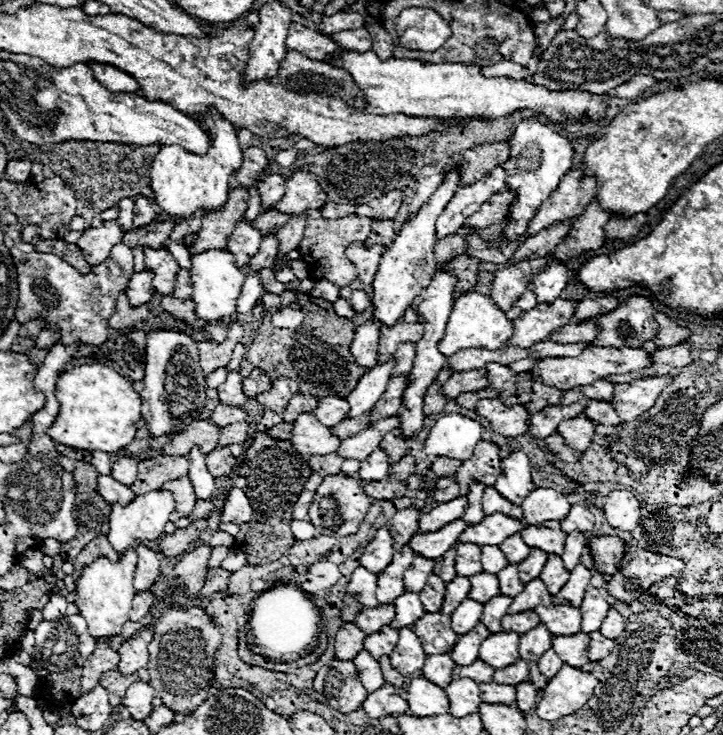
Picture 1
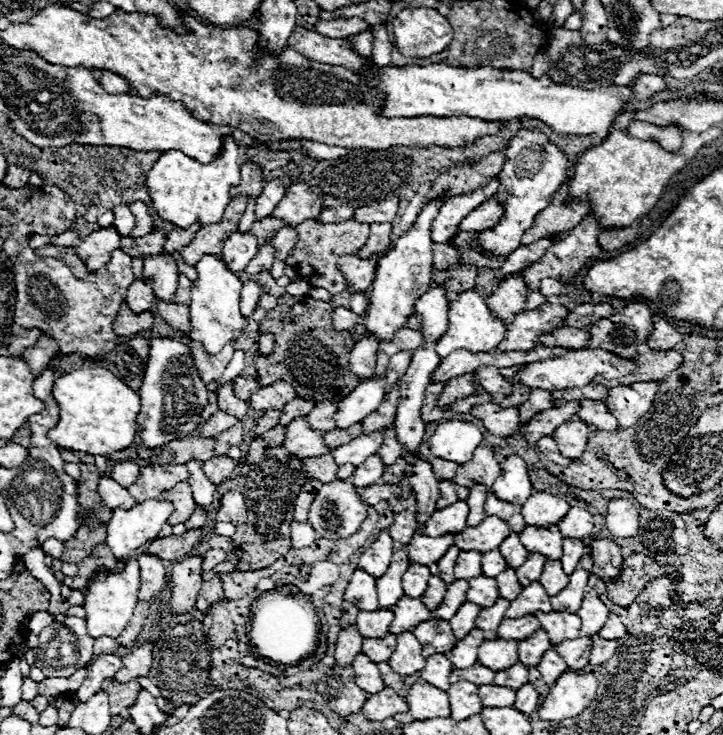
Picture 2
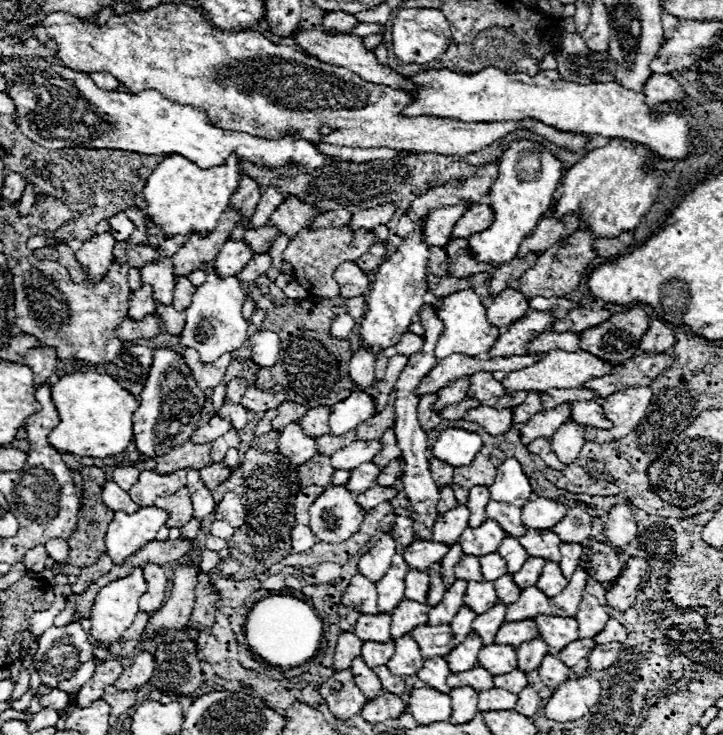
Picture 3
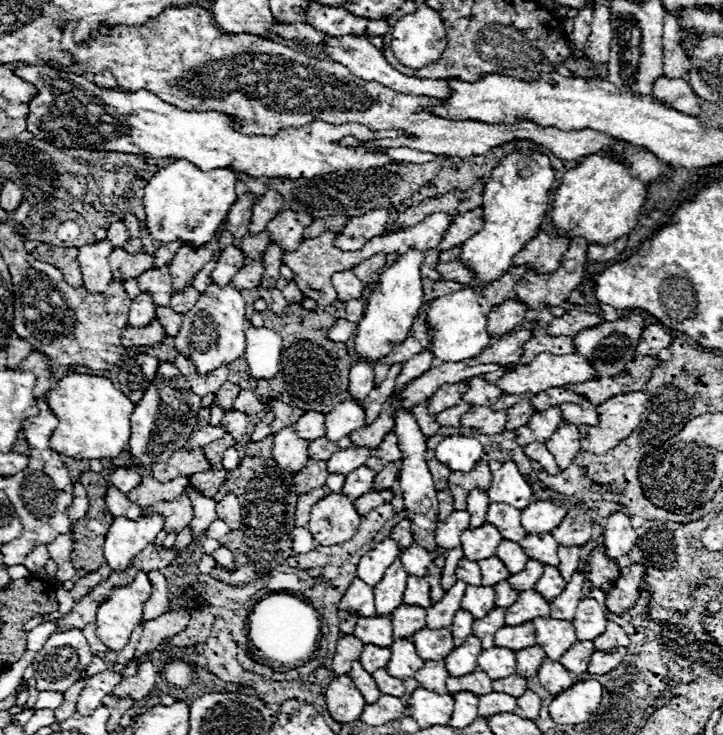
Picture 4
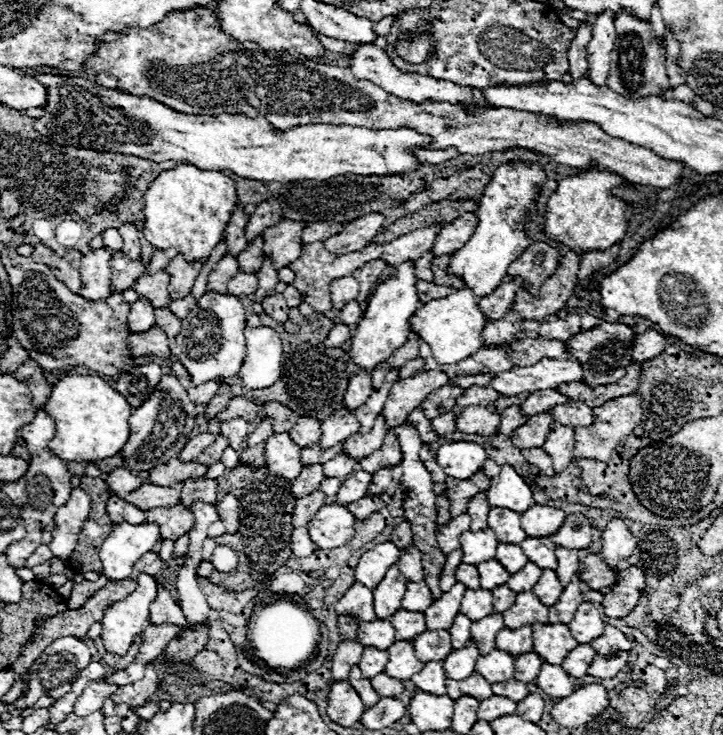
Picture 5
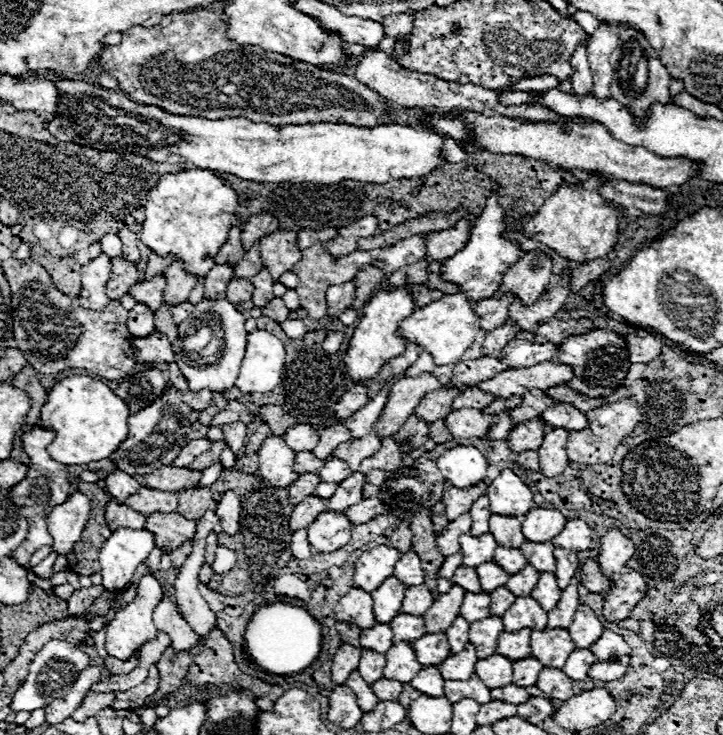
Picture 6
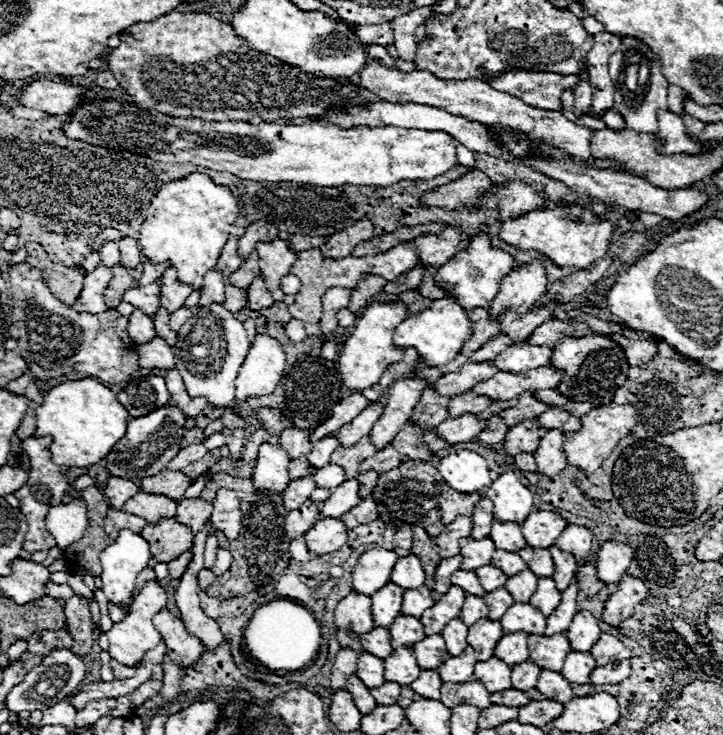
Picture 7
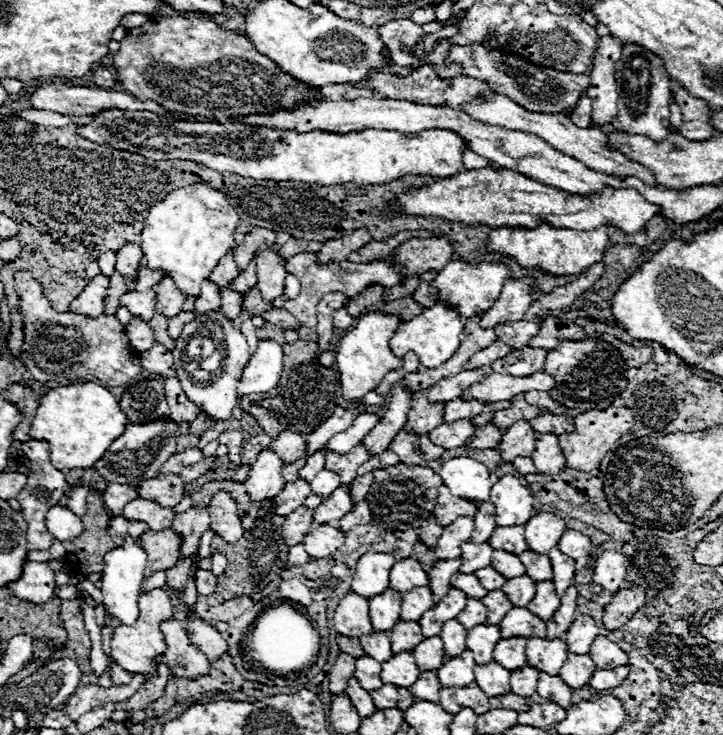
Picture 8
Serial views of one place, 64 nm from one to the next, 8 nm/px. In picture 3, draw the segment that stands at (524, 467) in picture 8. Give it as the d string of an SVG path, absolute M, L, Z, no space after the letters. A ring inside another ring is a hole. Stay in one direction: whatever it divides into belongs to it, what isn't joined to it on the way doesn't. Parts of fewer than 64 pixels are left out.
M534 440L534 442L528 446L528 450L530 450L532 454L538 454L548 466L552 466L552 468L556 468L556 470L564 470L564 468L566 468L566 464L562 464L562 462L554 456L552 446L550 446L548 440Z

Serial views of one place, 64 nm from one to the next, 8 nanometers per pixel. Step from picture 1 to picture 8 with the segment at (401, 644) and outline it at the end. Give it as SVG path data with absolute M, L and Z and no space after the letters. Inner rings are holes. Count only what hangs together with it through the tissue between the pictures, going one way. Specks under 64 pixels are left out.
M398 652L390 660L382 662L382 682L396 684L398 688L408 688L420 676L420 668L412 652Z

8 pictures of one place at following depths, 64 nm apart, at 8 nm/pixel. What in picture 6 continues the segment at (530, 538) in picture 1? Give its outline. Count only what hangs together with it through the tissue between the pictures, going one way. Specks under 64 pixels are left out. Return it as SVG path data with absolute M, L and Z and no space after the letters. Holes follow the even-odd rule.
M524 542L520 546L528 564L532 564L538 572L556 572L554 544L552 542Z

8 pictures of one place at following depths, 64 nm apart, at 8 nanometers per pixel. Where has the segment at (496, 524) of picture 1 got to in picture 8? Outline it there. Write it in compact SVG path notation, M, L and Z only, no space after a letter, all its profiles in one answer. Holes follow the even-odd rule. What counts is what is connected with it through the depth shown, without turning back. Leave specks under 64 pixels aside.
M464 542L462 544L462 568L460 568L460 572L476 572L480 568L490 566L490 556L492 556L490 542L484 542L484 544Z

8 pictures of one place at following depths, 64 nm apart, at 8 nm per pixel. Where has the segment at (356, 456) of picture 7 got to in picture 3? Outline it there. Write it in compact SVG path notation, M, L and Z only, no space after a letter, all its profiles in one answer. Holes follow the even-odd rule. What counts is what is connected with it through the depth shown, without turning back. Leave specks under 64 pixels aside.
M392 392L386 410L384 412L376 412L372 418L368 418L364 424L360 424L356 428L360 440L376 440L376 438L382 438L382 434L388 428L392 428L392 424L394 424L394 400L396 398L394 398L394 392Z

